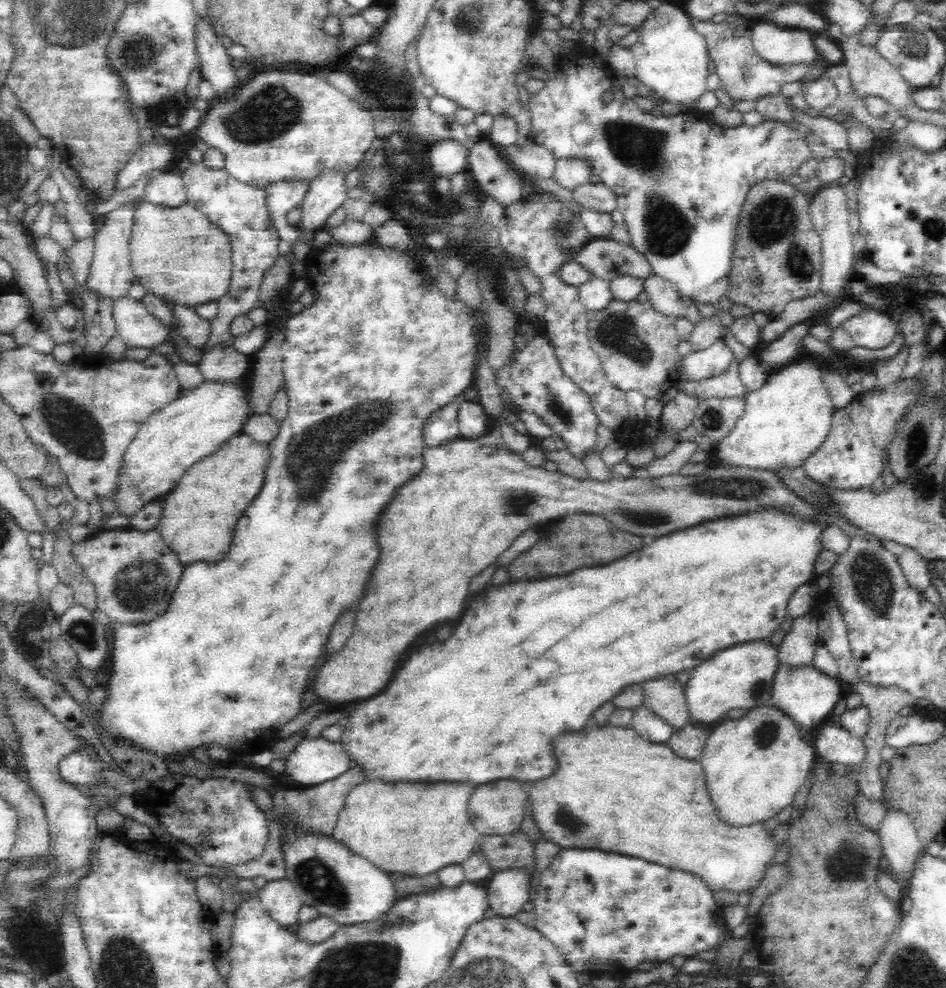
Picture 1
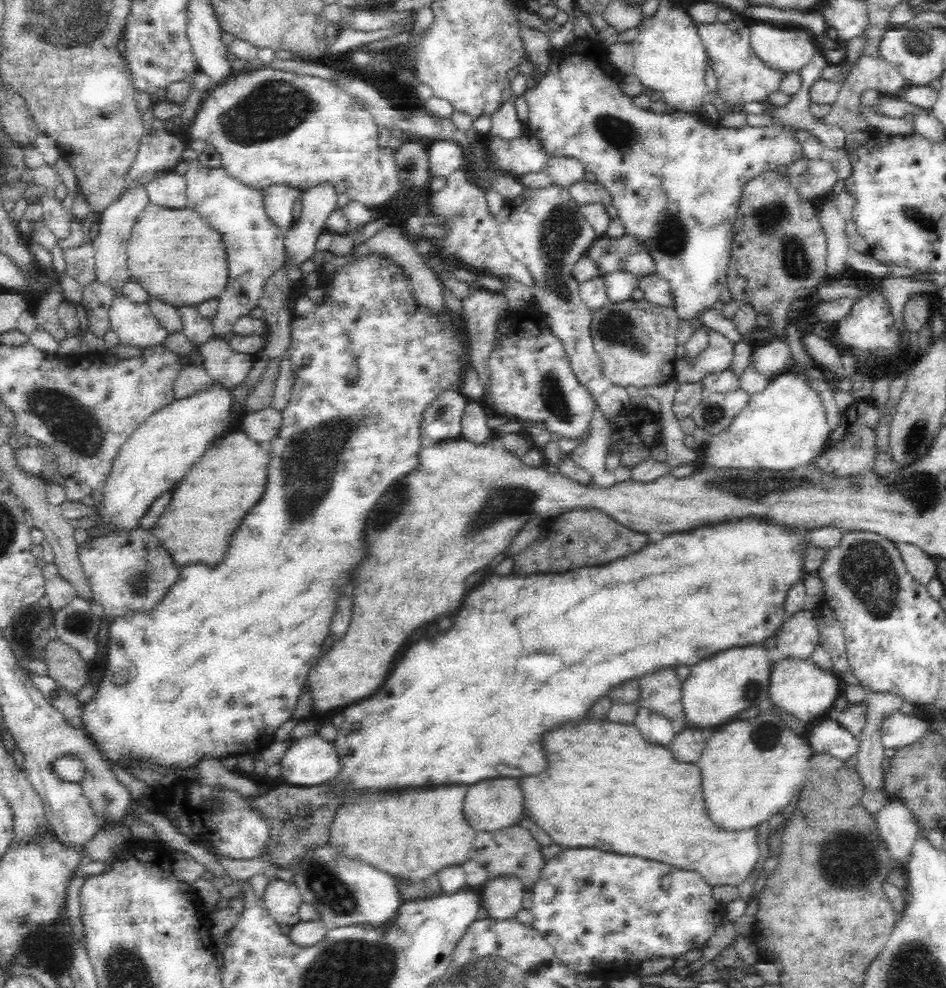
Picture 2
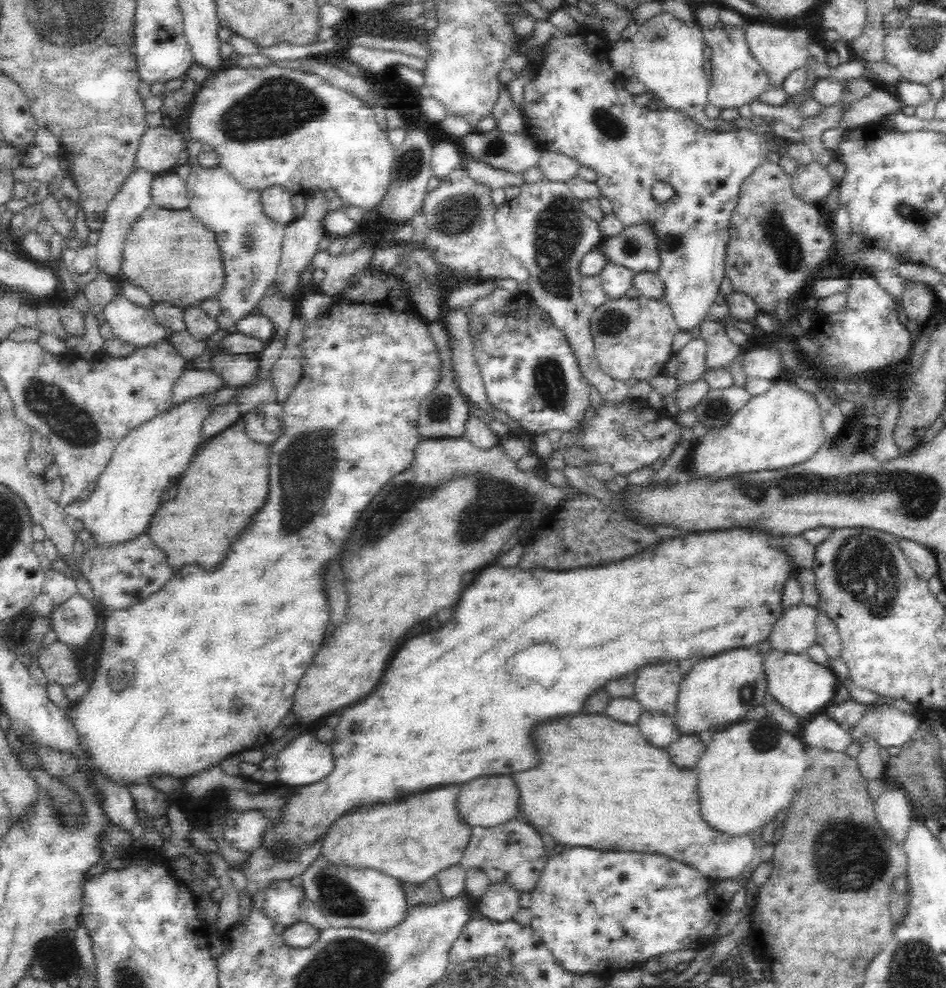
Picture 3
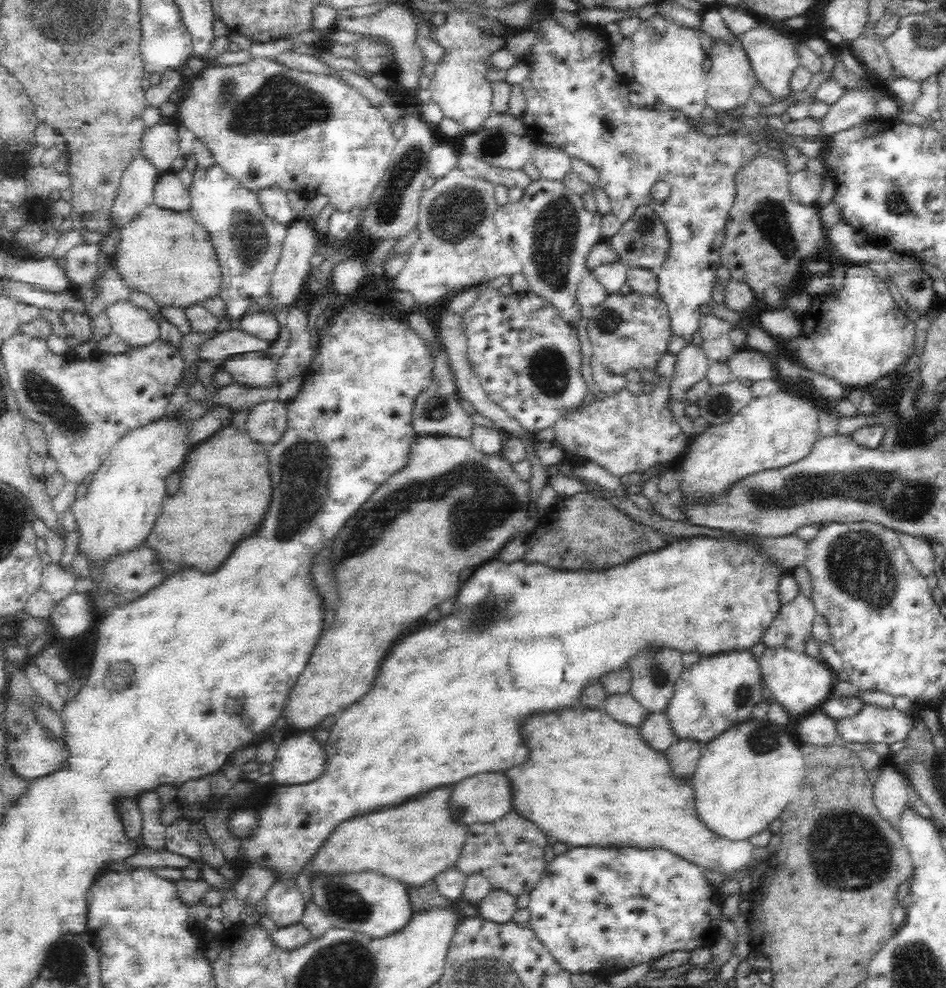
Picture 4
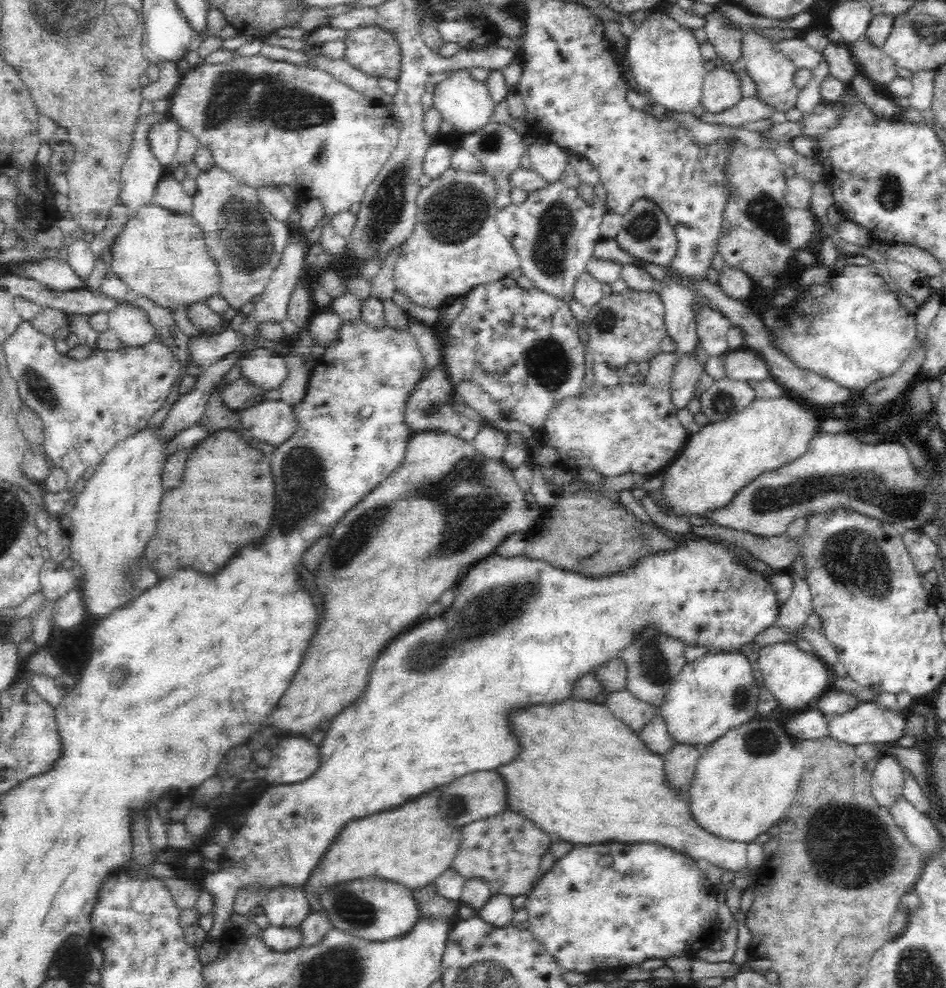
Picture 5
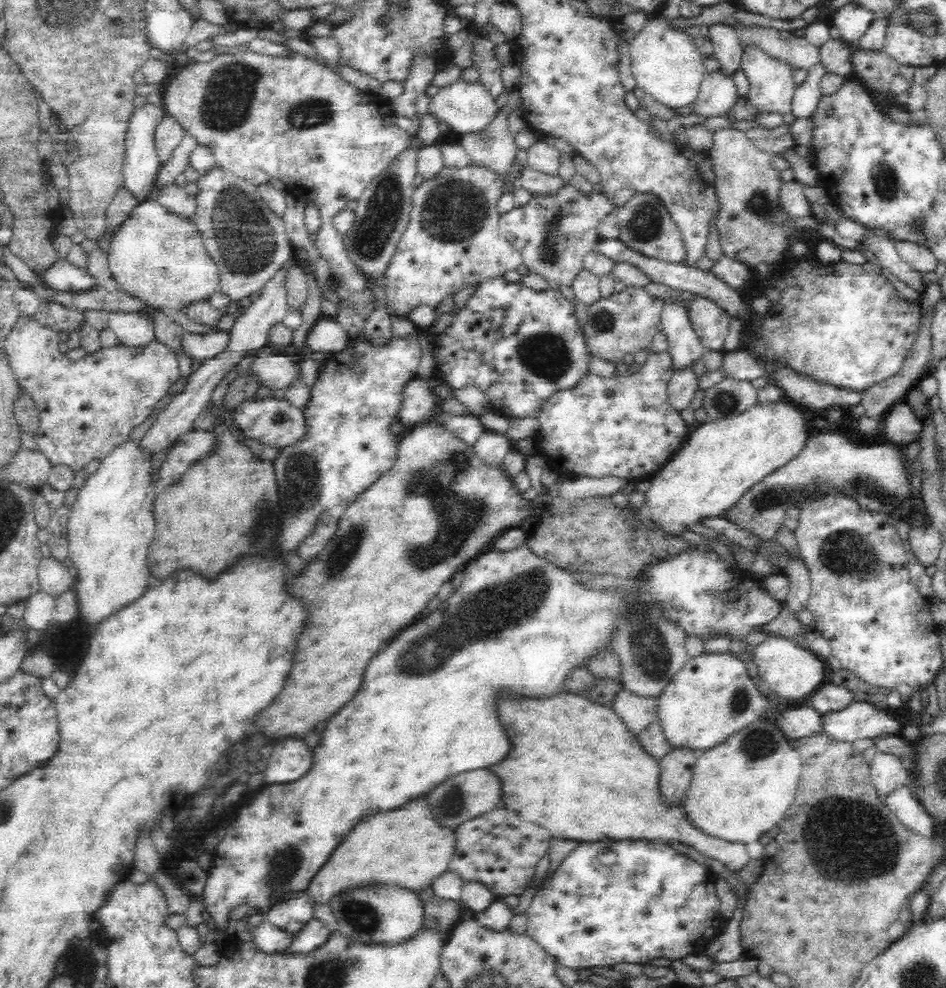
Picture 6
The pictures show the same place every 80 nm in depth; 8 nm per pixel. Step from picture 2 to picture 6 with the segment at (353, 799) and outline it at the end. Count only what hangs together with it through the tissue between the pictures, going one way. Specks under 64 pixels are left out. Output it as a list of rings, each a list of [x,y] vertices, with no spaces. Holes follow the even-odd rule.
[[[418,798],[398,810],[374,814],[366,822],[358,822],[310,881],[305,890],[310,902],[329,904],[334,897],[366,885],[396,884],[416,892],[430,887],[438,875],[448,871],[456,850],[454,829],[439,825],[430,812],[426,798]]]

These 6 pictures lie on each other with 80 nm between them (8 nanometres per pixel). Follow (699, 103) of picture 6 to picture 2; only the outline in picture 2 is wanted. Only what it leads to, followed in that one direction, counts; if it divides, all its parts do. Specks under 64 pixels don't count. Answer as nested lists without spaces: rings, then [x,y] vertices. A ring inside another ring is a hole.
[[[735,12],[735,17],[730,22],[722,24],[696,24],[698,35],[706,48],[706,54],[712,61],[712,69],[717,77],[716,93],[729,106],[730,104],[748,104],[749,102],[761,102],[772,92],[780,88],[782,79],[787,74],[770,69],[752,49],[749,40],[750,26],[754,21],[742,14]]]

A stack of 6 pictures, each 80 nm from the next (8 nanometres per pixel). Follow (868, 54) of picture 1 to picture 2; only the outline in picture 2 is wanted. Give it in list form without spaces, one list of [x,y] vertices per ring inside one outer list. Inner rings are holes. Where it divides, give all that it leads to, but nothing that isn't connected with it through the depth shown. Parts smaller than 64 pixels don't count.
[[[862,54],[859,62],[854,64],[854,70],[845,79],[837,99],[831,104],[830,112],[822,116],[823,122],[829,126],[838,126],[845,133],[845,143],[847,146],[858,146],[864,144],[870,138],[870,127],[867,120],[861,117],[859,113],[860,94],[871,88],[877,90],[881,95],[902,98],[902,90],[907,86],[906,79],[900,75],[900,72],[891,66],[888,62],[880,58],[872,58],[868,54]]]

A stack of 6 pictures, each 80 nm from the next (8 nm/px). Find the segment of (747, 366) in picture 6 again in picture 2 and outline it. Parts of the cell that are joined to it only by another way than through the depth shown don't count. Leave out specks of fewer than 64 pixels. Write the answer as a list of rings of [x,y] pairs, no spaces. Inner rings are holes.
[[[775,338],[772,342],[752,350],[750,365],[754,371],[771,379],[789,369],[787,362],[790,355],[788,341]]]

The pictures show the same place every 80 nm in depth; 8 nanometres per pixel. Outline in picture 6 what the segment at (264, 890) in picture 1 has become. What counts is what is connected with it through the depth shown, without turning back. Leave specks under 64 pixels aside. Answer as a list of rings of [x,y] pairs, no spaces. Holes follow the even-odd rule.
[[[305,891],[293,893],[268,909],[265,920],[296,938],[301,928],[312,920],[313,907],[314,904]]]

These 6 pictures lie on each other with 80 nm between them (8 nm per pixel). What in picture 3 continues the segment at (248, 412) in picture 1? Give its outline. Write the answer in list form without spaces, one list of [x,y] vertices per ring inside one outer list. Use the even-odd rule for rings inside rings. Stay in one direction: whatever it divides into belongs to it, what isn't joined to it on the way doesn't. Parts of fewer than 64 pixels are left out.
[[[194,397],[182,404],[174,403],[165,413],[131,430],[115,446],[90,498],[86,502],[76,500],[62,512],[80,518],[86,530],[94,534],[94,540],[100,544],[98,548],[113,549],[136,540],[149,529],[166,486],[182,477],[195,452],[206,441],[200,432],[213,407],[204,397]]]

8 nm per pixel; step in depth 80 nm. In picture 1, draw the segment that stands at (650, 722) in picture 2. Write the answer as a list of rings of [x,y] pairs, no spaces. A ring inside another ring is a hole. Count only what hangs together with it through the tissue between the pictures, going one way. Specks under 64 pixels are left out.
[[[639,706],[633,709],[631,727],[649,742],[664,744],[675,733],[674,729],[661,718],[656,716],[653,710],[647,706]]]

